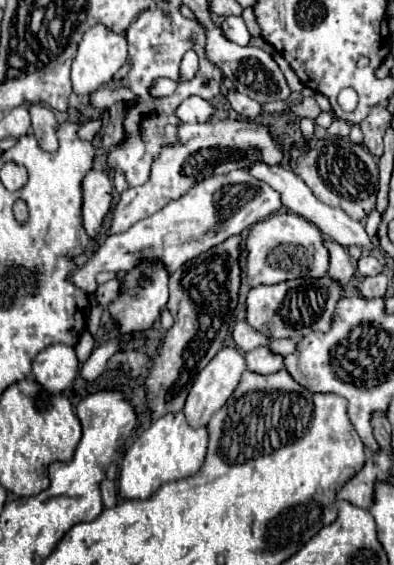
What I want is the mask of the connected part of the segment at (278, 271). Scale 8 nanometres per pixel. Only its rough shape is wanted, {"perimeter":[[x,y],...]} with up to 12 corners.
{"perimeter":[[295,213],[257,221],[247,283],[323,277],[329,255]]}

